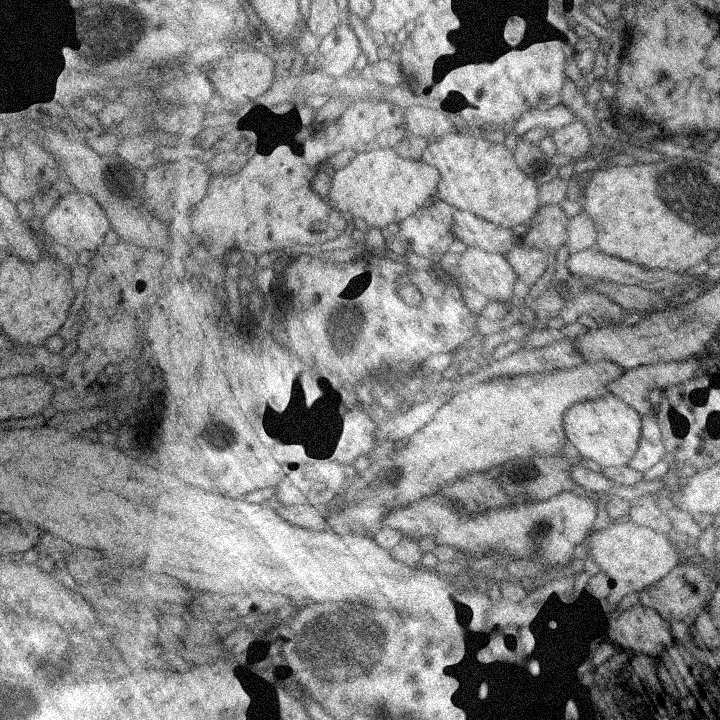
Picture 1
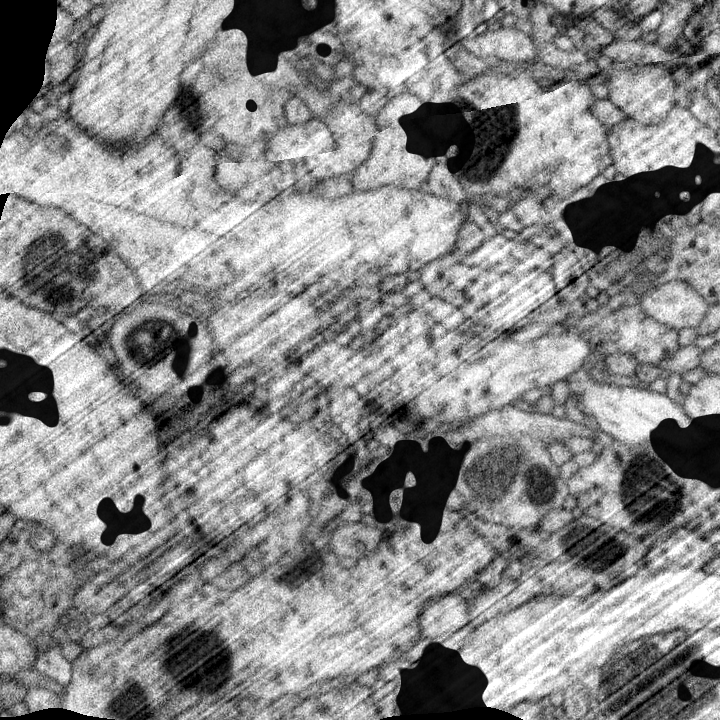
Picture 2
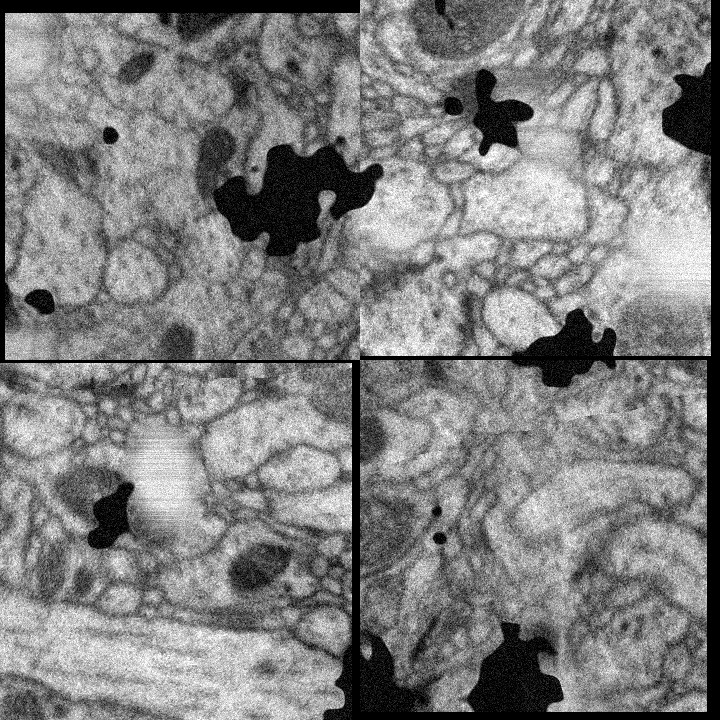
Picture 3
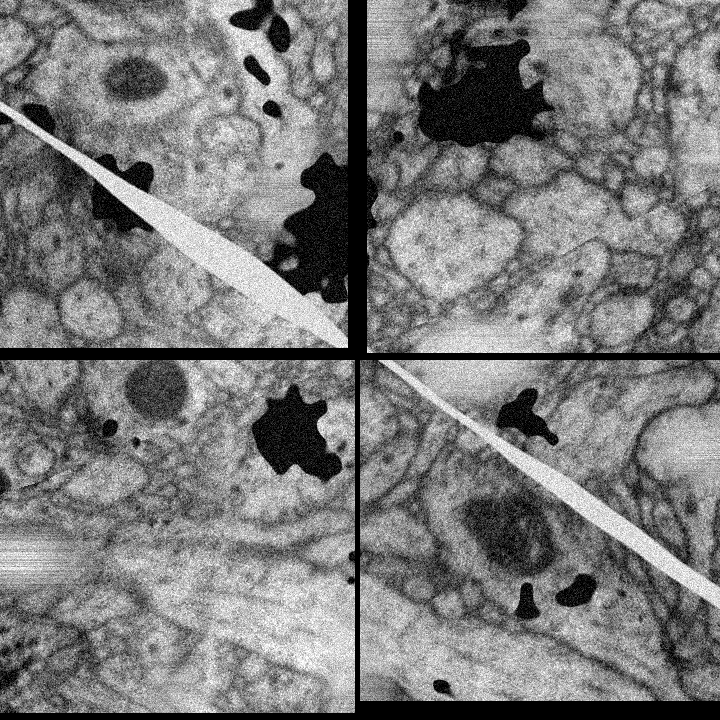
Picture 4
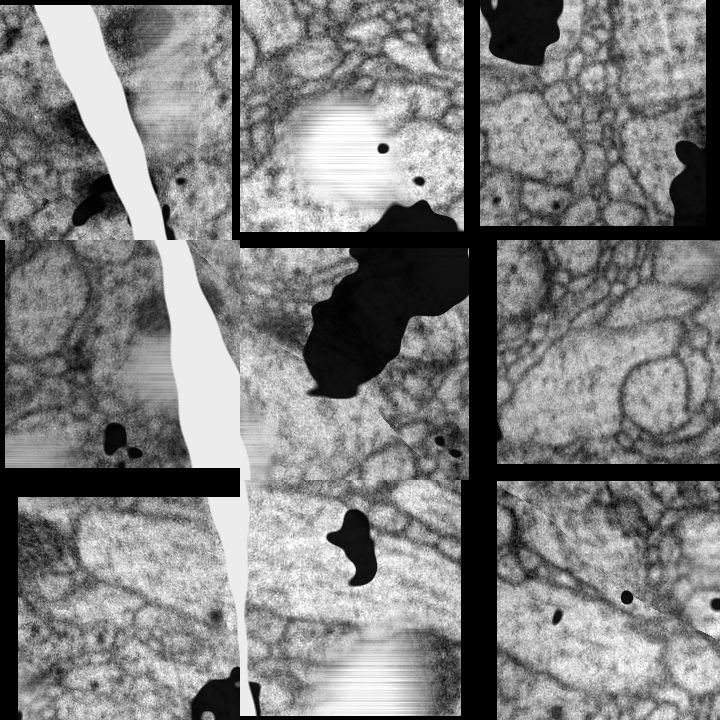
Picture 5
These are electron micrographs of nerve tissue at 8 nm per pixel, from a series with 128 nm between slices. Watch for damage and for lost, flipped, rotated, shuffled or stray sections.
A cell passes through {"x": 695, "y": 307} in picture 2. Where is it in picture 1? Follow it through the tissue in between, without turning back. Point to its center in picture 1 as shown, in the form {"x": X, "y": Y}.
{"x": 492, "y": 274}

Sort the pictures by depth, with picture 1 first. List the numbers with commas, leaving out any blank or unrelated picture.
1, 5, 4, 3, 2

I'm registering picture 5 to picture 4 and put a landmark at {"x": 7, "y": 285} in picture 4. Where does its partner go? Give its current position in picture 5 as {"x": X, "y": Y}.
{"x": 21, "y": 230}

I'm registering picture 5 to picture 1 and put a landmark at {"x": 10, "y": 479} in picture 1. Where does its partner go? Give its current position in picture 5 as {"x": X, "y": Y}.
{"x": 79, "y": 553}

